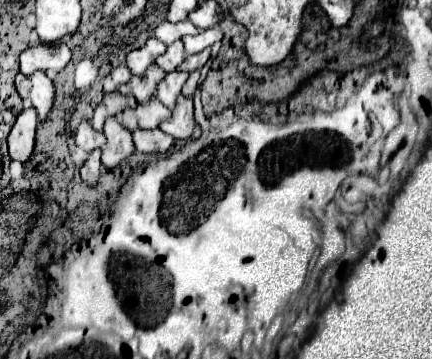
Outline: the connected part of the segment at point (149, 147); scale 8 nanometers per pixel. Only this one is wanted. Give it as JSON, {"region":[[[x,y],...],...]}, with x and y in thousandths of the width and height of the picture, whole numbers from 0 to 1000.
{"region":[[[313,362],[313,418],[326,429],[382,429],[400,407],[400,384],[373,362]]]}

